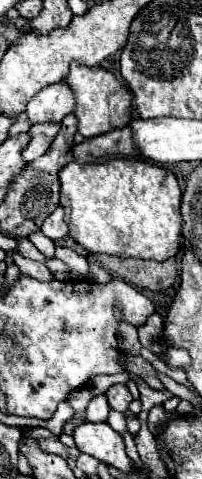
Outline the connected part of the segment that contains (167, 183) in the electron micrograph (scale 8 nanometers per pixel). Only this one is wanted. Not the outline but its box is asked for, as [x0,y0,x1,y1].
[60,157,182,261]

